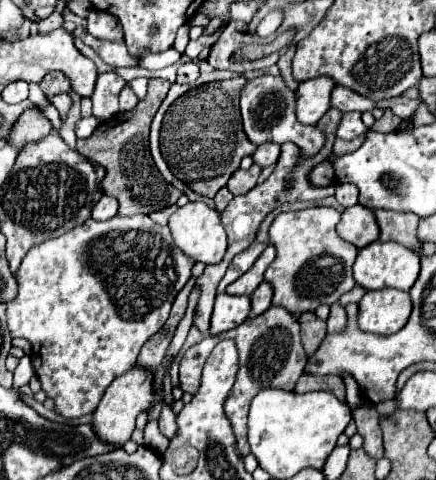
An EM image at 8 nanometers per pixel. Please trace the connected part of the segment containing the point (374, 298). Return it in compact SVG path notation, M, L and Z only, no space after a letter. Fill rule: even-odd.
M381 288L367 292L359 302L359 328L373 334L399 332L411 316L409 292Z

